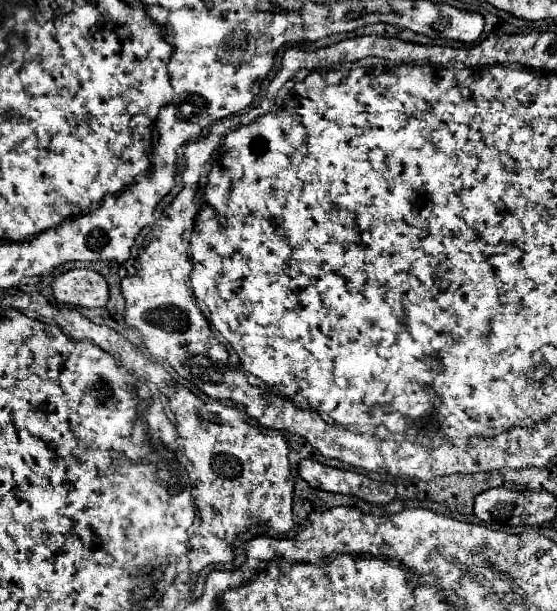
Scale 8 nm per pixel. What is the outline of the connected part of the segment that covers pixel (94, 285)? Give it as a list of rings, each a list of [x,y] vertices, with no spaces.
[[[73,268],[53,282],[53,294],[61,304],[83,308],[101,308],[109,302],[107,280],[87,268]]]

